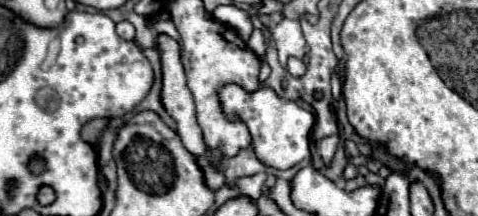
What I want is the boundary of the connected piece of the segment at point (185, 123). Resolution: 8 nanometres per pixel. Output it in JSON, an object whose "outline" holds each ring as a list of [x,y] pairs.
{"outline":[[[160,35],[160,37],[158,37],[158,47],[160,47],[162,73],[164,73],[164,77],[162,77],[162,103],[164,103],[166,111],[176,119],[176,123],[178,123],[178,135],[180,135],[180,139],[184,141],[186,149],[198,157],[200,167],[204,169],[206,185],[208,185],[210,189],[216,191],[220,185],[224,185],[226,179],[224,179],[224,175],[222,175],[218,169],[214,169],[214,167],[208,163],[208,159],[206,159],[206,143],[204,143],[202,133],[200,133],[200,127],[198,127],[198,123],[196,123],[196,111],[194,111],[192,93],[188,93],[186,81],[184,81],[184,69],[182,69],[182,63],[180,63],[180,49],[178,49],[178,43],[172,41],[172,39],[166,37],[166,35]]]}

